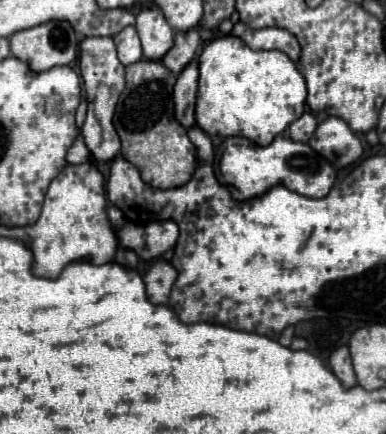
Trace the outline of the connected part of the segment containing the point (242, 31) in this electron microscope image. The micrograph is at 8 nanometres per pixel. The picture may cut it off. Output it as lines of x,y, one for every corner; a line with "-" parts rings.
242,21
234,25
232,35
240,37
250,49
278,49
286,53
290,59
298,59
300,45
296,37
280,27
264,27
264,29
252,29
244,25

